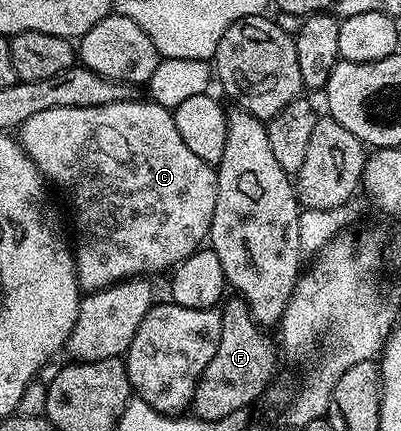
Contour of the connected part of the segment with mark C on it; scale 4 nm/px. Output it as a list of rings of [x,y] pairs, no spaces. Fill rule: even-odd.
[[[133,100],[130,102],[115,102],[90,108],[46,108],[35,116],[30,116],[20,125],[18,141],[30,160],[39,168],[40,173],[53,187],[57,186],[68,197],[68,206],[72,209],[72,226],[76,229],[76,246],[74,242],[74,257],[76,260],[76,279],[81,291],[91,292],[113,286],[126,278],[153,276],[159,270],[171,271],[186,256],[205,245],[210,224],[214,220],[214,200],[216,199],[216,172],[213,163],[202,160],[202,156],[194,156],[190,148],[182,140],[178,128],[174,125],[172,111],[151,100]]]

